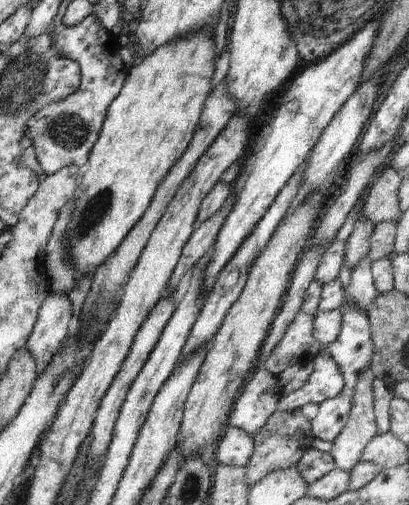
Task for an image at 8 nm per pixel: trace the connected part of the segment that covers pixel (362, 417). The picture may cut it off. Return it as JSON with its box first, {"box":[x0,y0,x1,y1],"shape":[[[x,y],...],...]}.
{"box":[331,369,377,472],"shape":[[[365,369],[355,385],[355,393],[347,425],[332,441],[331,457],[337,468],[350,472],[360,462],[365,446],[377,434],[372,383],[374,373]]]}

